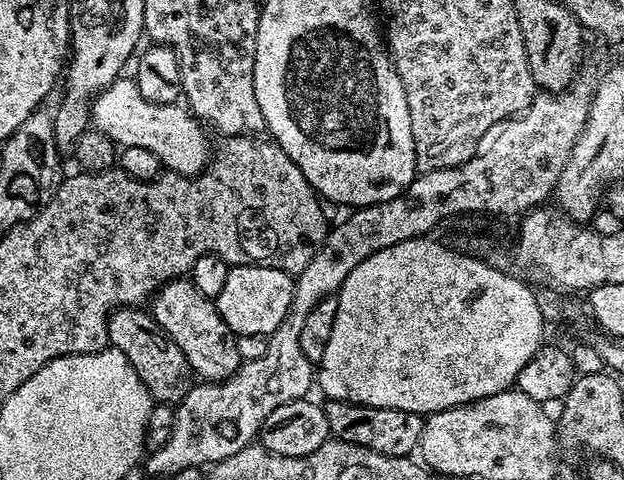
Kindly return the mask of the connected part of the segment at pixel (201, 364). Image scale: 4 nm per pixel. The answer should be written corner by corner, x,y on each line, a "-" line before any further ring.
181,276
163,283
150,299
150,313
156,319
156,323
170,336
170,340
174,340
174,344
178,344
178,348
182,348
186,360
192,365
193,375
209,382
220,382
231,377
239,369
242,359
236,343
237,335
233,334
226,324
226,320
222,320
215,301
202,292
198,292
196,285
187,277

